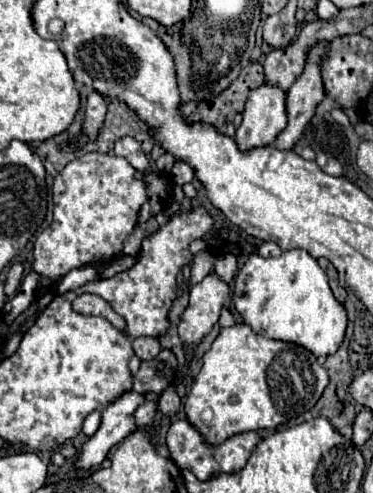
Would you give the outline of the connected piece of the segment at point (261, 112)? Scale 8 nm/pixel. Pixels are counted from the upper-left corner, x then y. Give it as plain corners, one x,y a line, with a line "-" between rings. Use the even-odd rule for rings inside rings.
261,85
253,89
245,103
243,121
235,133
239,151
273,145
275,137
285,129
285,125
285,93
273,85

